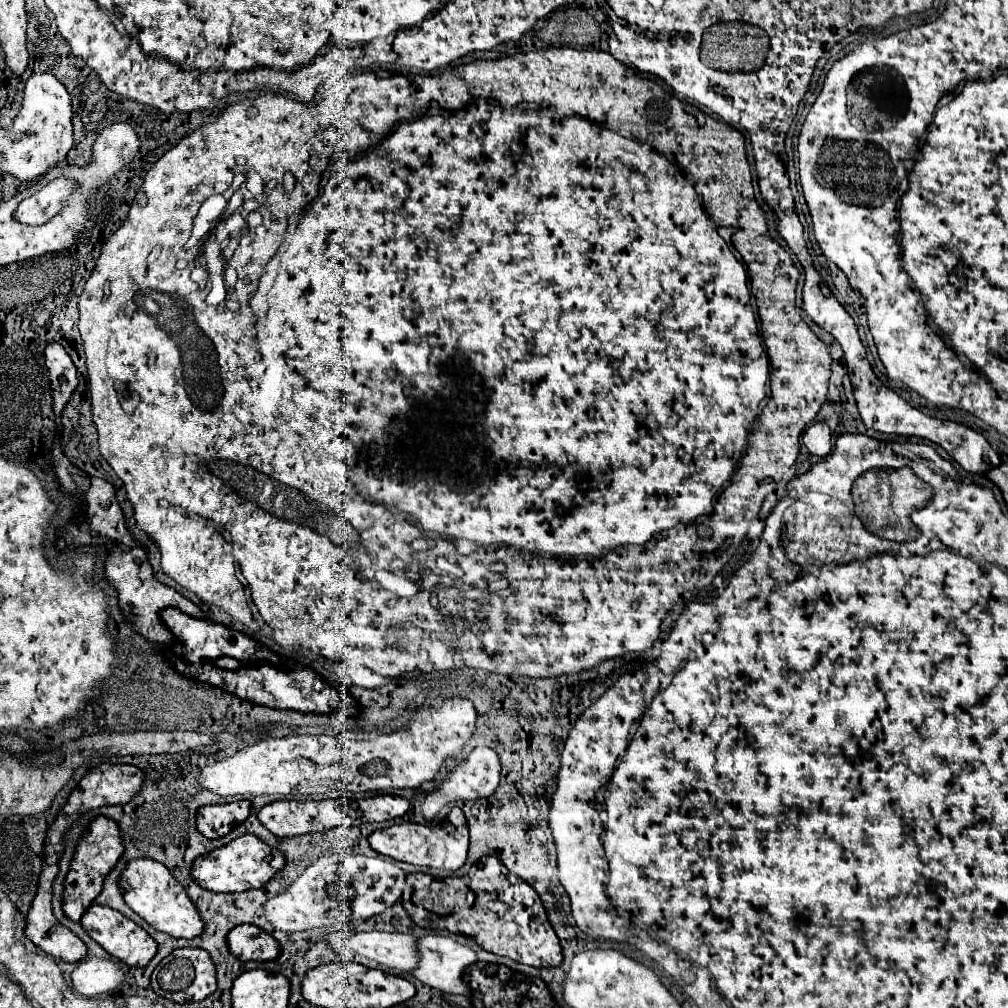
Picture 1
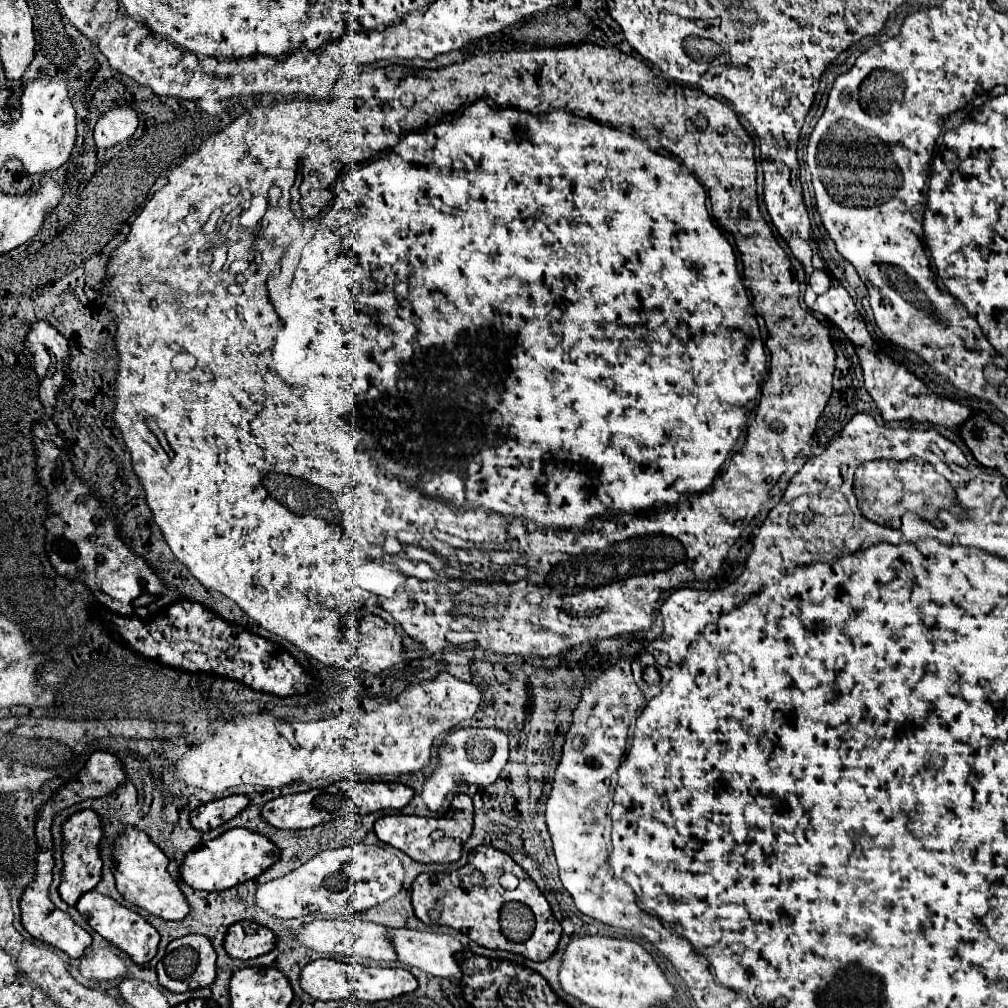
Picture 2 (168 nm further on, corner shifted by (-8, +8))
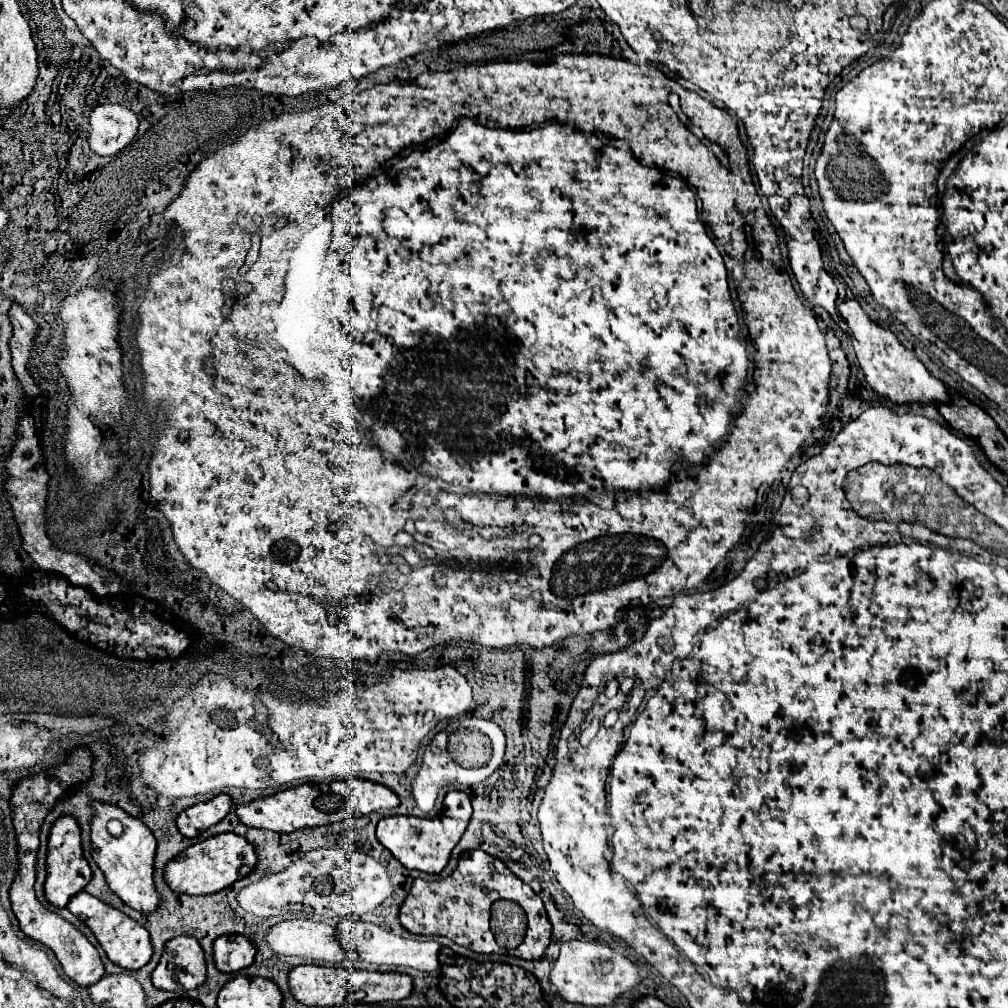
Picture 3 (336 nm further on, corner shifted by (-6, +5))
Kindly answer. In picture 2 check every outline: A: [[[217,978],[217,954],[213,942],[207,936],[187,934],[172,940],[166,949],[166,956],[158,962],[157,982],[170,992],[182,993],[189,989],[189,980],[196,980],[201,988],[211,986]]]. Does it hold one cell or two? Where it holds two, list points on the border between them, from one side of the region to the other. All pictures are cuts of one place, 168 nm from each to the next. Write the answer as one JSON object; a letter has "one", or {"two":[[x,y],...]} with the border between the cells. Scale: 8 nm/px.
{"A":"one"}

